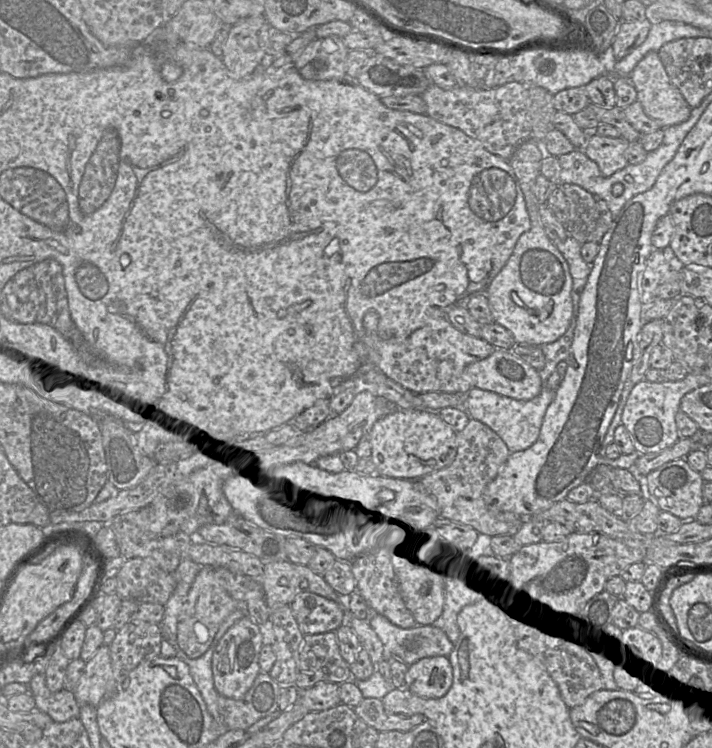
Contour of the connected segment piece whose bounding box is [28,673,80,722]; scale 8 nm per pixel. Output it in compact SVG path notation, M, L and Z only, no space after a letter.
M37 673L28 683L29 693L35 700L35 708L48 714L54 722L66 722L79 718L80 706L77 703L72 691L62 689L58 692L52 692L48 689L43 673Z

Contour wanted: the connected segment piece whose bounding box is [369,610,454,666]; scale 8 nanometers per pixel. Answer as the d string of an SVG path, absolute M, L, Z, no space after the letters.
M370 610L369 624L384 645L384 660L387 661L394 657L410 666L426 657L448 657L454 647L439 626L439 619L431 625L401 628Z

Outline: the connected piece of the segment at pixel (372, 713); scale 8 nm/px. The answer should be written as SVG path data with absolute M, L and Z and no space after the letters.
M364 698L354 707L354 711L366 724L378 732L411 731L426 721L426 717L422 714L389 714L379 698Z

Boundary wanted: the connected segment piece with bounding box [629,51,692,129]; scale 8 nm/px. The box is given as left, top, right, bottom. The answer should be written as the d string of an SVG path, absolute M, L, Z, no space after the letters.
M648 52L638 62L629 78L636 89L637 101L642 105L645 114L656 120L662 129L680 124L690 117L692 108L688 105L681 92L671 82L658 52Z

